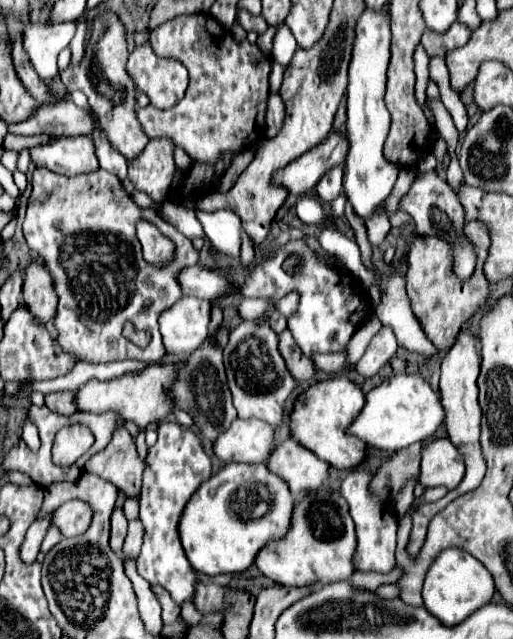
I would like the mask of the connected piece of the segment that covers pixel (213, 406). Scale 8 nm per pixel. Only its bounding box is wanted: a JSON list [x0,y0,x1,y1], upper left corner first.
[171,305,237,443]

